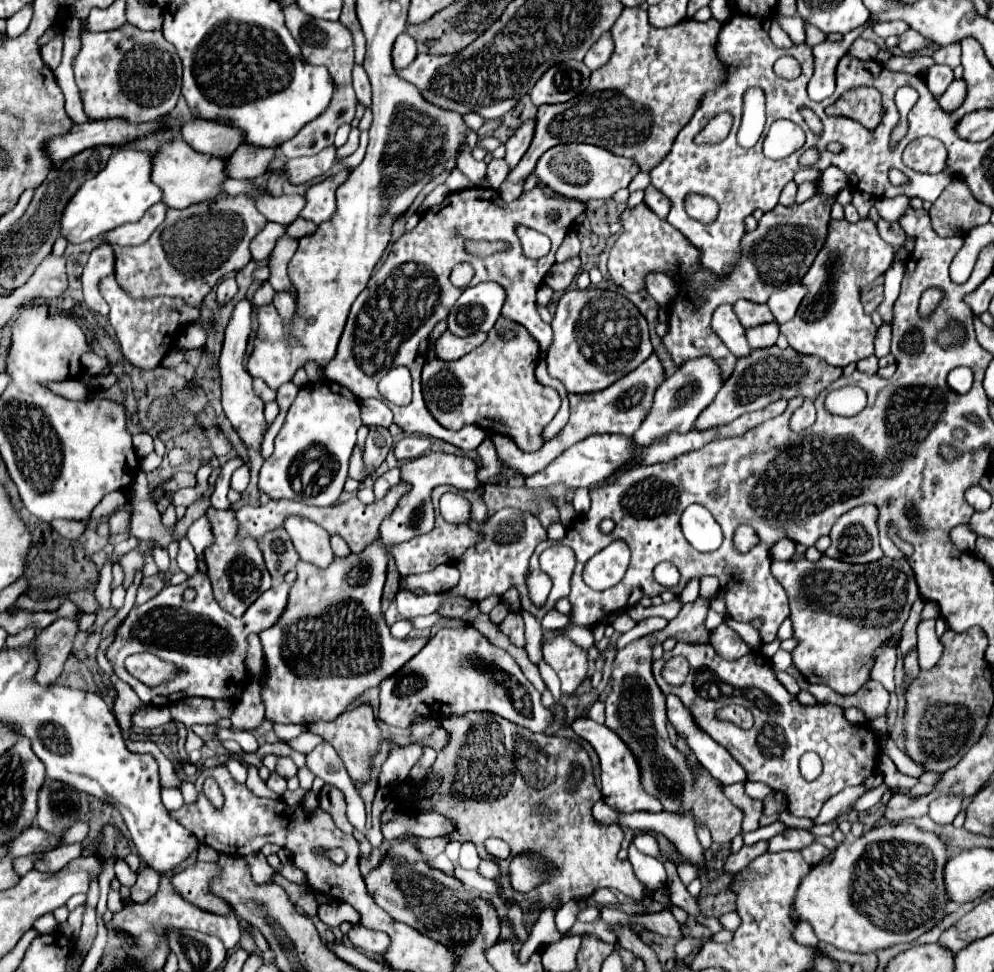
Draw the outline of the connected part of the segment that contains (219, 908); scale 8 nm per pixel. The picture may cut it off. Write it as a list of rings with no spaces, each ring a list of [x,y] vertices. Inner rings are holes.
[[[196,863],[196,865],[182,869],[180,873],[174,873],[170,881],[172,881],[174,891],[182,895],[182,899],[186,899],[188,903],[208,913],[228,915],[230,907],[224,905],[222,899],[214,897],[208,889],[208,881],[216,875],[216,871],[218,871],[216,863]]]

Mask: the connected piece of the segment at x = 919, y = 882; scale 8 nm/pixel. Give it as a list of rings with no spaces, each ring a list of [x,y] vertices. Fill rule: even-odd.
[[[912,823],[880,825],[856,841],[846,839],[836,847],[834,859],[828,865],[814,865],[810,869],[796,893],[794,919],[810,921],[820,941],[850,953],[874,953],[898,943],[912,943],[946,915],[944,907],[950,903],[950,897],[944,887],[944,867],[948,859],[948,847],[936,833],[922,831]]]

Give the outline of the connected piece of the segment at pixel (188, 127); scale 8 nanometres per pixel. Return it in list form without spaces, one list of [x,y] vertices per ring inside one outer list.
[[[202,117],[186,121],[180,131],[194,151],[214,157],[230,157],[244,143],[244,133],[238,127]]]

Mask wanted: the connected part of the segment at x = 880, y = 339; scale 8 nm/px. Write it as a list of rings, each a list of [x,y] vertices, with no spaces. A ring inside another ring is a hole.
[[[882,323],[876,332],[876,357],[882,357],[890,353],[892,341],[892,329],[890,325]]]

